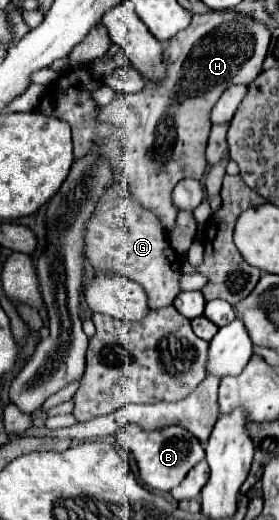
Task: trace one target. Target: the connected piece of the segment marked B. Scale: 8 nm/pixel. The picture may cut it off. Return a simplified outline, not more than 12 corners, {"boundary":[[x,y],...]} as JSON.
{"boundary":[[124,425],[130,451],[142,481],[168,493],[204,459],[182,425],[144,431]]}

